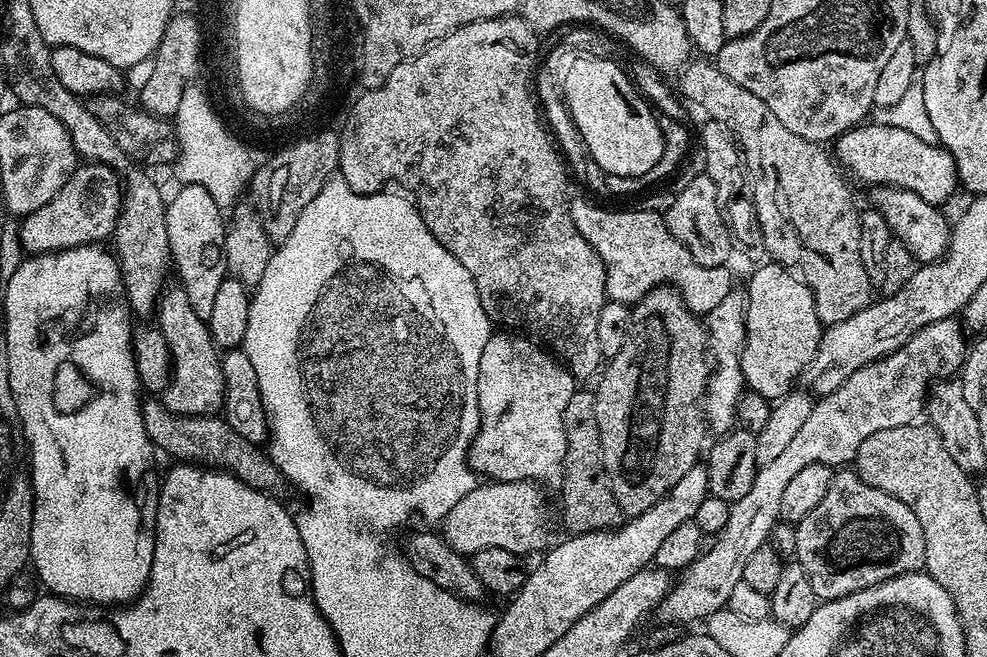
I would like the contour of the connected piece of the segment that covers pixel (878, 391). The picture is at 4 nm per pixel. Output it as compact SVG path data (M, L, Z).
M959 319L939 320L913 334L898 350L894 350L888 356L883 356L880 360L875 360L872 364L862 366L862 370L856 370L850 378L846 378L846 382L838 390L834 390L829 396L819 397L812 405L810 418L806 418L802 430L794 434L794 438L786 445L786 450L782 450L782 454L778 454L774 462L759 465L754 478L754 486L750 486L749 492L742 498L731 501L730 518L726 520L726 526L722 526L722 530L718 533L714 550L709 553L701 553L691 566L679 573L672 589L668 591L666 598L660 604L658 615L668 624L692 624L695 620L697 622L707 620L708 616L717 612L719 608L727 608L734 586L741 584L744 579L746 562L750 554L754 554L754 550L763 548L769 543L772 527L780 520L782 490L786 490L786 485L806 466L815 464L851 465L856 459L862 442L866 442L870 434L878 434L878 430L890 430L894 426L917 423L925 411L929 387L938 380L955 377L963 369L970 351L970 340L967 338L969 339Z

